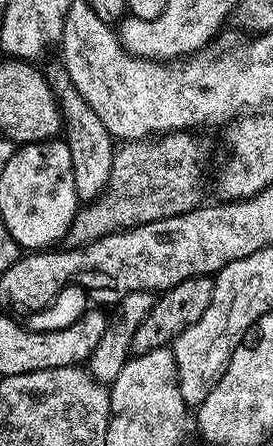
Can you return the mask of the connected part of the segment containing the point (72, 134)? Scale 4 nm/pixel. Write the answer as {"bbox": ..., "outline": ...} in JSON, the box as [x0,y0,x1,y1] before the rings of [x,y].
{"bbox":[49,71,117,203],"outline":[[[56,71],[49,77],[51,89],[59,99],[59,109],[63,112],[65,124],[65,140],[69,147],[69,155],[73,155],[73,187],[77,191],[80,202],[92,203],[109,188],[111,172],[113,171],[113,155],[117,148],[116,138],[97,119],[93,107],[81,99],[77,87],[69,79],[69,75],[62,71]]]}

